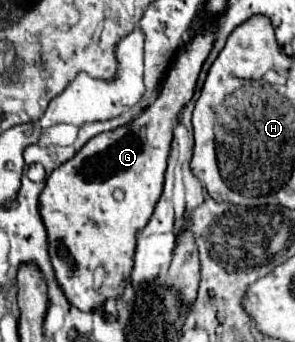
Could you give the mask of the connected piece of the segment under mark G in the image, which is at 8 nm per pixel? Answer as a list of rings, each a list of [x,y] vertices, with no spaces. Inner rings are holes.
[[[201,16],[201,20],[203,24],[197,26],[195,36],[187,44],[185,52],[179,54],[175,68],[167,74],[167,80],[163,82],[157,100],[147,110],[143,110],[133,122],[89,140],[71,160],[67,160],[57,170],[53,170],[53,174],[47,178],[47,186],[39,196],[39,212],[47,228],[49,256],[55,272],[55,280],[63,290],[67,302],[81,312],[93,312],[103,308],[107,300],[115,300],[123,296],[125,286],[129,284],[133,270],[133,254],[137,246],[137,232],[149,222],[153,208],[163,190],[173,128],[177,124],[181,108],[193,96],[199,70],[215,40],[217,22],[207,24],[205,16]],[[115,192],[121,192],[121,198],[115,198]]]

